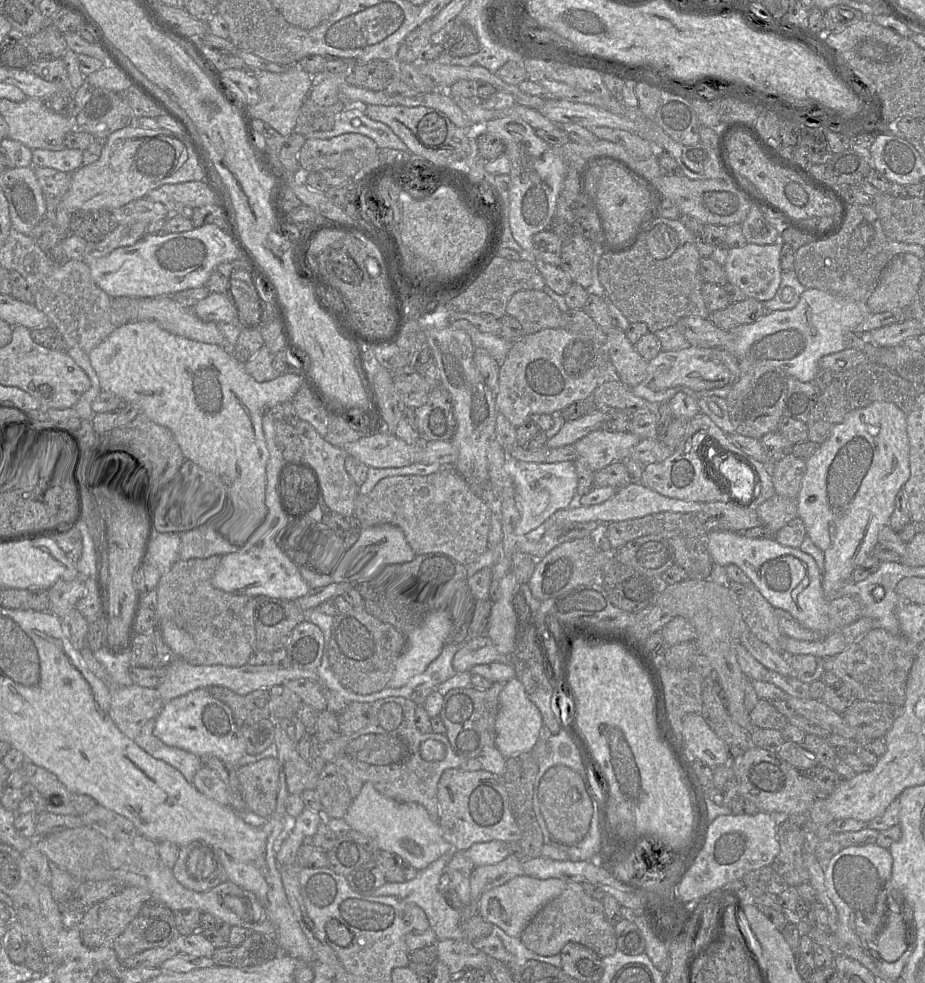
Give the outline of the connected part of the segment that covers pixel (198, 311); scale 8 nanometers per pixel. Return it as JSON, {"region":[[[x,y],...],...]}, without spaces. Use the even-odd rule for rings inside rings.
{"region":[[[209,293],[192,307],[195,315],[205,322],[223,322],[237,325],[236,308],[228,296]]]}

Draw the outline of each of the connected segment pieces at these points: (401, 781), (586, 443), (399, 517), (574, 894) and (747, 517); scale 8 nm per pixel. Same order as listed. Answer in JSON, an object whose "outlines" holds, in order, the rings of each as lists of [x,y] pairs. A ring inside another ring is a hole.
{"outlines":[[[[392,696],[392,697],[387,697],[384,699],[380,699],[377,700],[373,703],[373,710],[372,710],[372,721],[363,729],[352,733],[352,734],[341,734],[337,739],[332,740],[335,741],[335,748],[336,748],[336,757],[334,762],[337,764],[337,766],[340,768],[341,773],[344,775],[349,791],[351,793],[351,797],[354,799],[355,797],[357,797],[357,795],[360,793],[362,786],[364,783],[366,782],[371,782],[373,784],[373,786],[384,796],[391,798],[393,800],[399,801],[399,802],[406,802],[406,803],[417,803],[422,805],[427,811],[428,813],[431,815],[431,817],[435,820],[439,820],[439,803],[438,803],[438,782],[441,778],[441,775],[443,774],[443,772],[447,769],[461,769],[464,771],[478,771],[478,770],[482,770],[482,765],[480,763],[480,761],[478,760],[478,758],[465,758],[462,756],[459,756],[452,748],[447,736],[445,734],[439,734],[439,733],[434,733],[434,732],[430,732],[430,733],[423,733],[421,732],[417,726],[416,726],[416,720],[415,720],[415,713],[416,713],[416,707],[418,705],[412,701],[410,698],[405,698],[402,696]],[[427,740],[435,740],[435,741],[439,741],[445,749],[445,757],[444,759],[440,760],[440,761],[427,761],[425,760],[422,755],[421,755],[421,745],[423,742],[427,741]]],[[[600,428],[579,439],[574,443],[574,447],[578,457],[583,458],[589,467],[596,472],[614,462],[625,461],[640,440],[642,439],[630,431],[612,432],[604,428]]],[[[443,468],[427,476],[381,479],[368,494],[358,494],[352,517],[359,532],[381,524],[401,528],[412,556],[443,555],[465,568],[488,549],[492,507],[478,497],[453,468]]],[[[581,883],[567,884],[557,898],[541,908],[522,931],[520,940],[540,956],[558,955],[567,943],[588,947],[601,958],[617,950],[615,929],[605,918],[602,902],[588,896]]],[[[740,500],[728,502],[707,502],[702,512],[716,517],[719,523],[727,530],[741,532],[759,526],[760,520],[756,510],[744,507]]]]}

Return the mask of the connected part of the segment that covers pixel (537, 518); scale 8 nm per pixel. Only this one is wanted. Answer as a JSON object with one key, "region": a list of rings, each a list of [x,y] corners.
{"region":[[[506,451],[505,471],[511,476],[515,486],[515,500],[520,519],[514,533],[523,538],[543,524],[555,512],[568,508],[576,502],[577,475],[572,461],[557,463],[524,462],[513,458]]]}

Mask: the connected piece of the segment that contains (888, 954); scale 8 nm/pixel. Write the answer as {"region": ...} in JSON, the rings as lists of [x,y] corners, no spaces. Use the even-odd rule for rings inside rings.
{"region":[[[889,911],[886,923],[878,936],[878,951],[887,962],[898,960],[906,950],[902,914]]]}

